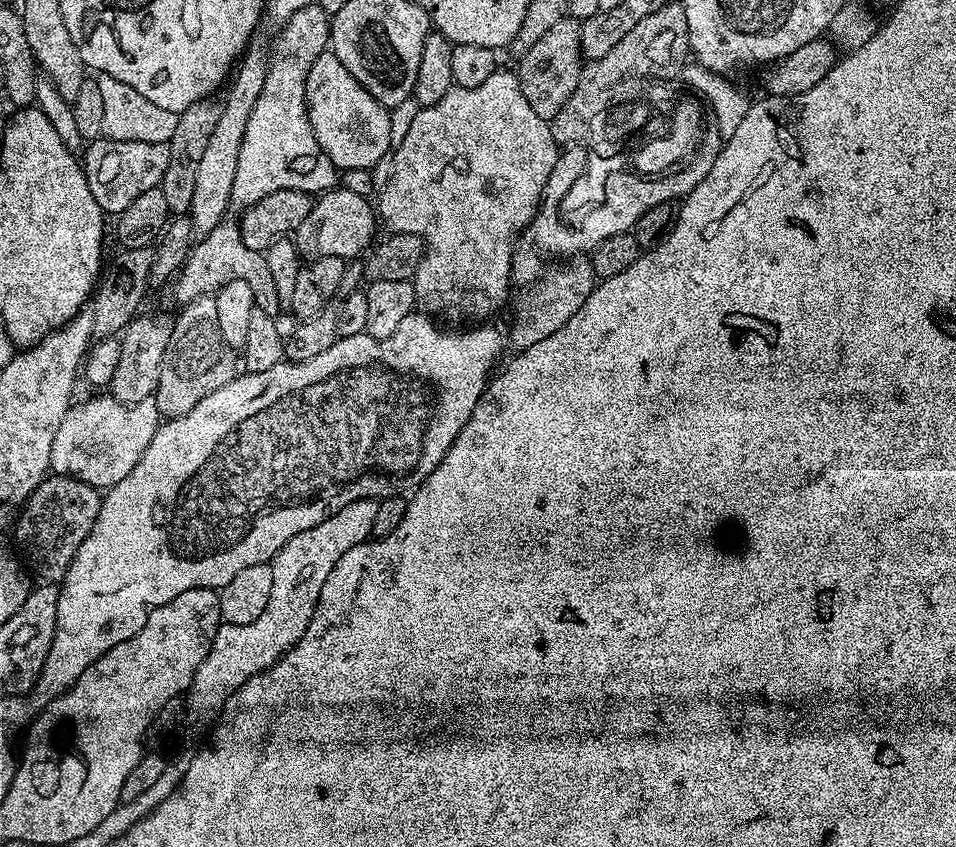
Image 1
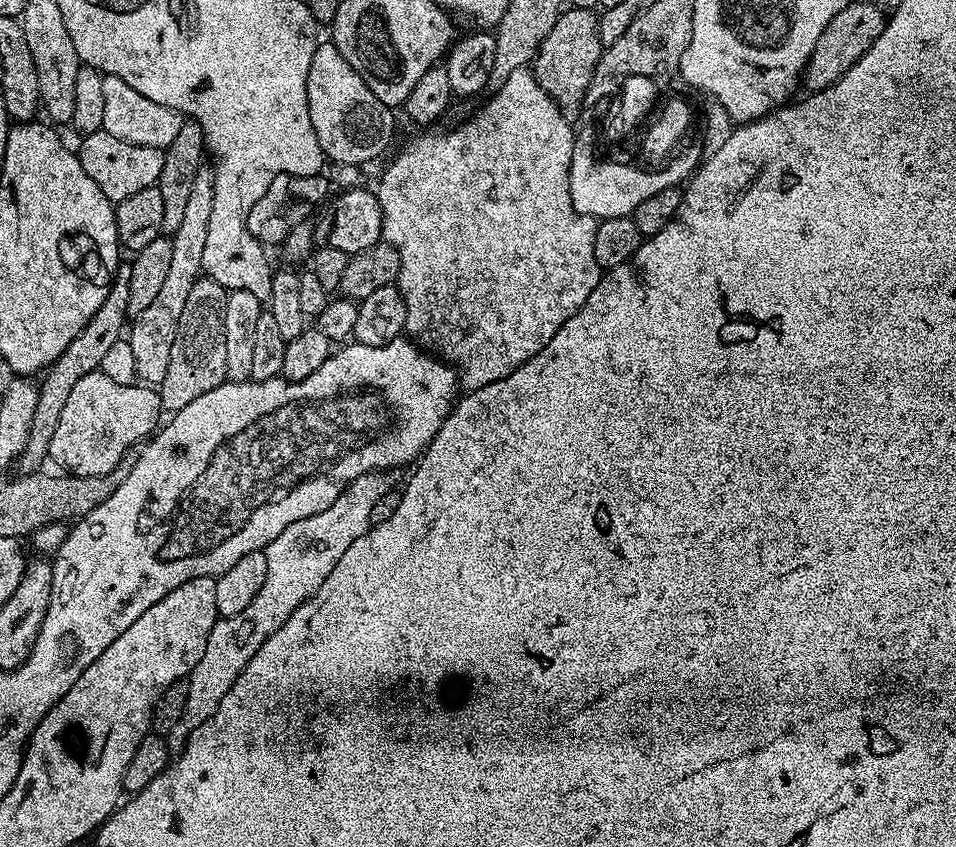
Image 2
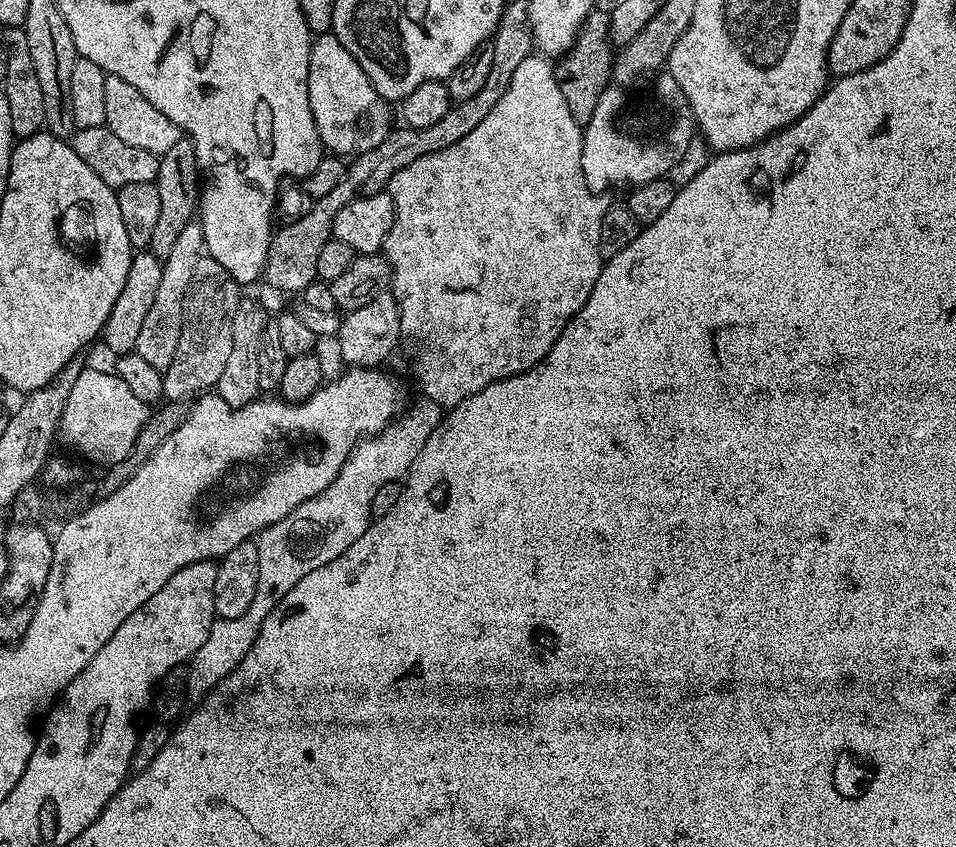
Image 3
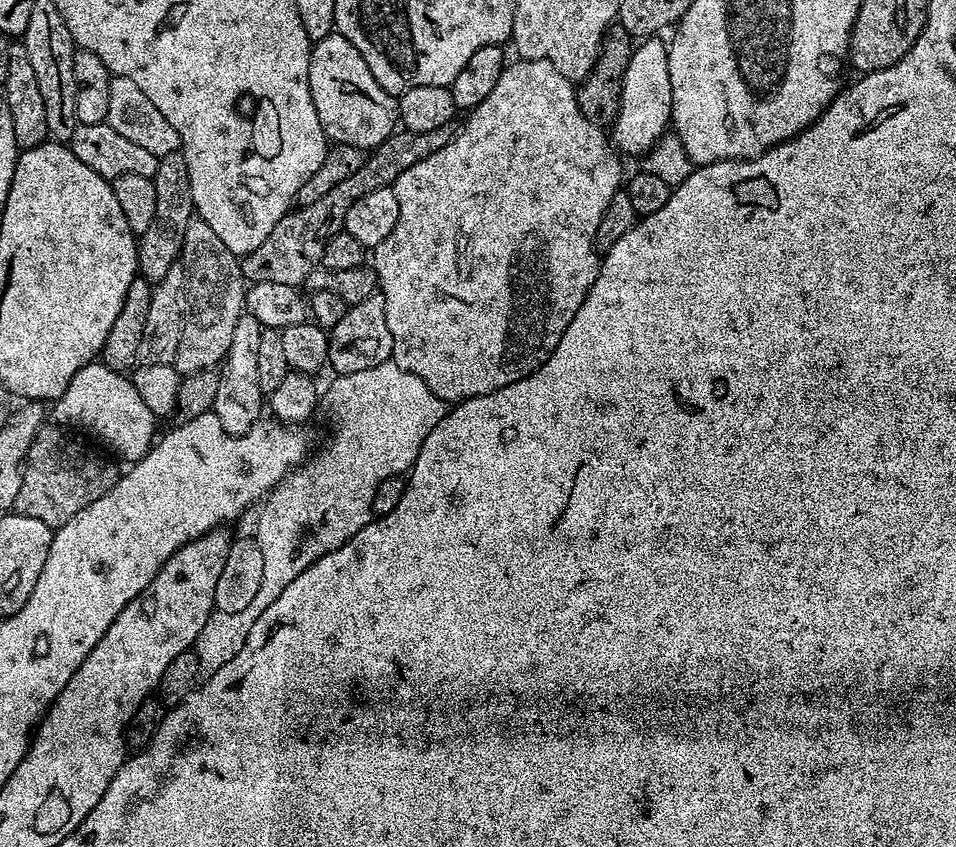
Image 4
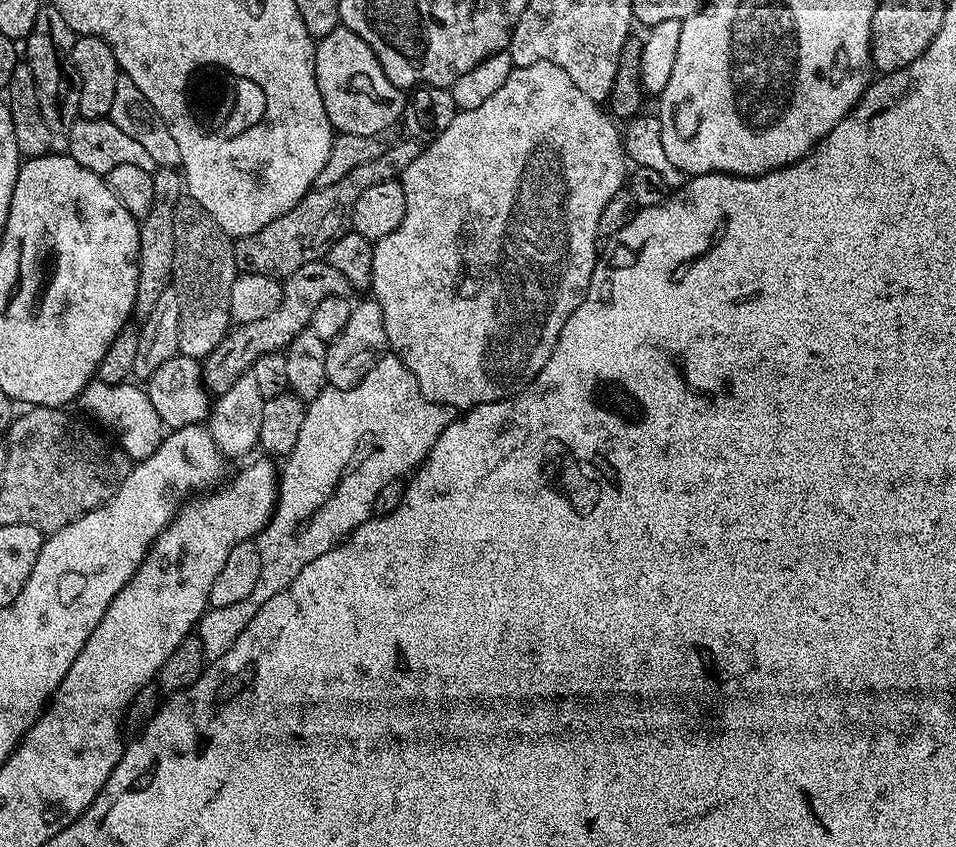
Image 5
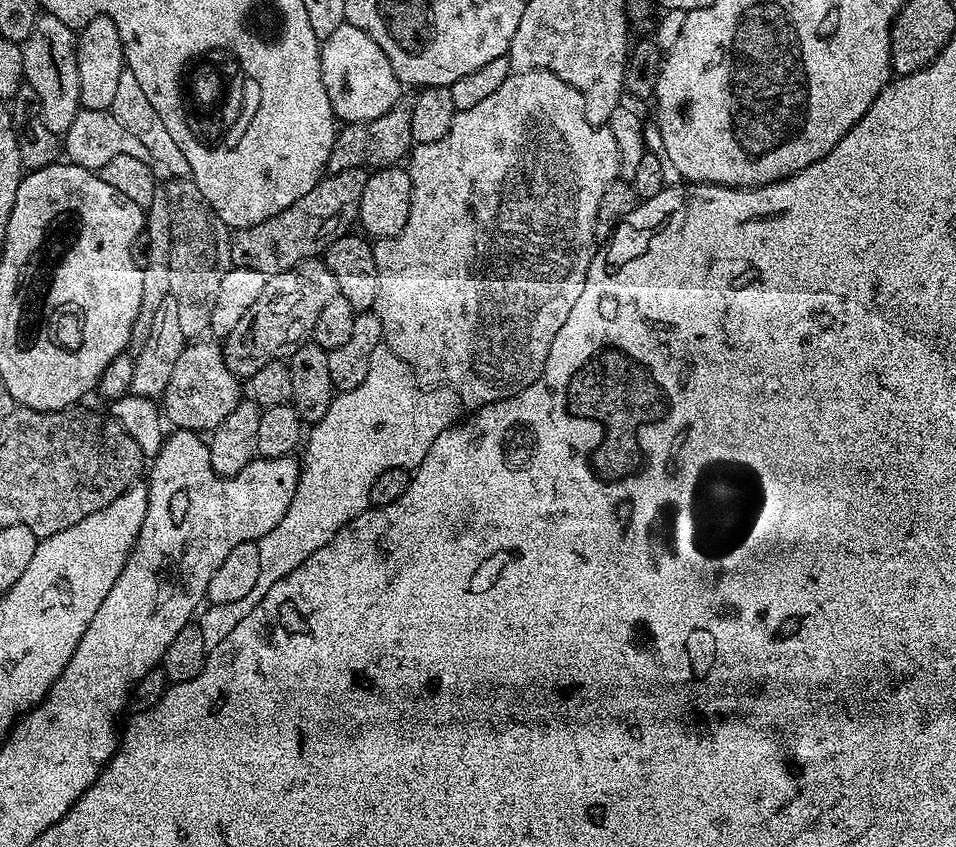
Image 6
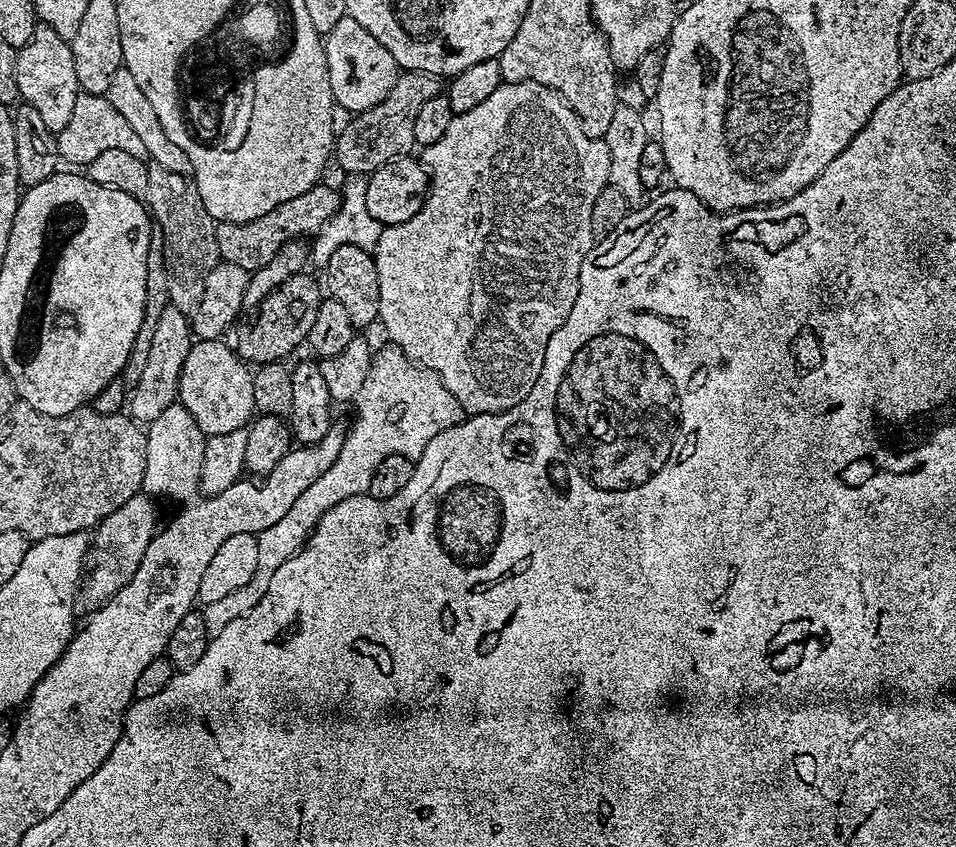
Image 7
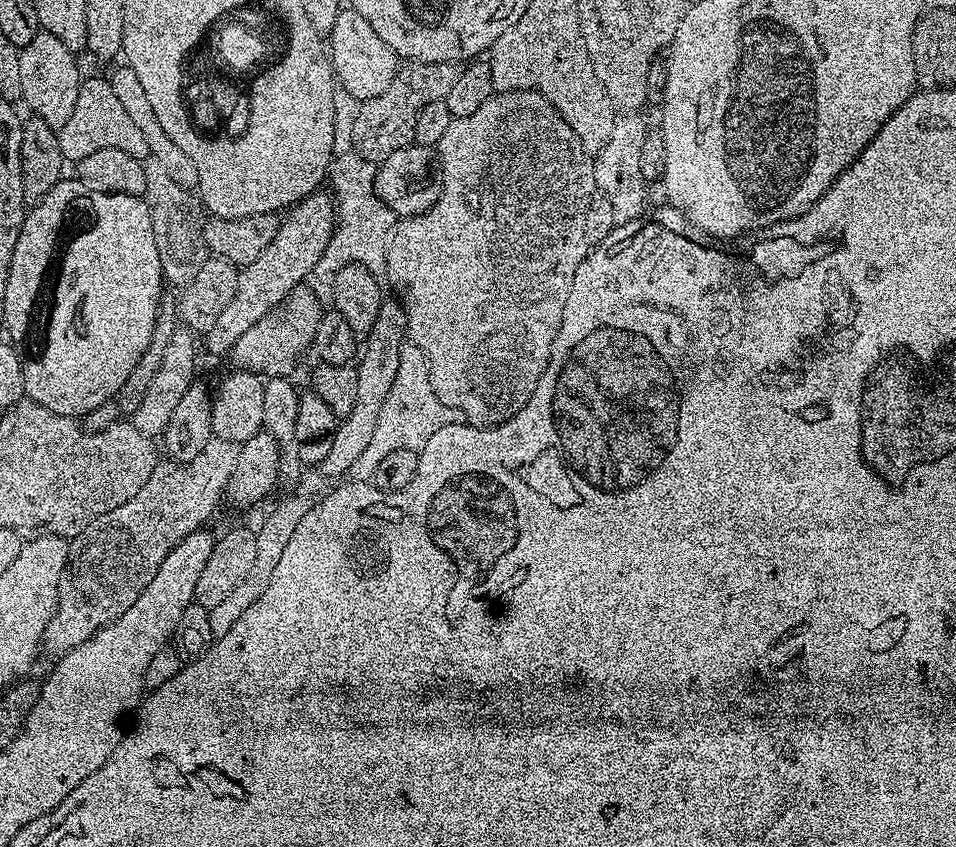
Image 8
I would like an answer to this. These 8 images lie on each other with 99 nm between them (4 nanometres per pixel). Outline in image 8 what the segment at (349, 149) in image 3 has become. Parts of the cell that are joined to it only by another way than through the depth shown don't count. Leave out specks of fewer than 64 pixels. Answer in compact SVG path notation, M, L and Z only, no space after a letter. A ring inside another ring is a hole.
M341 7L330 37L330 55L337 85L349 91L359 102L378 98L378 94L382 94L382 90L386 90L386 86L394 82L398 67L396 52L390 50L386 42L382 42L379 34L371 28L370 22L366 22L366 18L362 18L362 14L358 14L353 8Z

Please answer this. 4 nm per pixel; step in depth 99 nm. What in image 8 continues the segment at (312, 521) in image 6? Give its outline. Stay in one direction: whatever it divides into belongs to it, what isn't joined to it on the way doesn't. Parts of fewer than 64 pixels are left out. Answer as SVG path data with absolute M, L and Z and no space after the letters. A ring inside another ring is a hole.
M410 342L401 344L398 374L394 374L394 386L390 386L390 394L386 394L386 402L382 402L382 411L378 413L378 426L374 429L374 438L370 438L366 450L359 456L358 462L354 462L351 475L356 478L372 477L374 470L378 470L378 462L382 462L386 454L403 448L419 450L426 442L430 442L430 437L437 430L442 430L442 426L455 424L457 420L457 413L447 408L438 398L438 394L434 394L426 354L422 354L422 350L418 350L418 346ZM288 496L261 522L260 528L255 529L254 566L250 566L246 578L242 578L242 582L238 582L238 586L234 586L234 591L224 601L218 602L218 606L208 610L213 637L226 634L226 630L230 630L230 626L234 626L234 622L238 622L238 618L242 618L242 614L246 614L246 609L254 606L254 602L262 594L262 590L266 590L266 586L274 574L274 566L278 566L278 558L282 558L282 550L286 550L286 542L290 542L290 534L294 534L294 530L298 530L298 522L302 522L309 507L309 501L304 501L302 497Z

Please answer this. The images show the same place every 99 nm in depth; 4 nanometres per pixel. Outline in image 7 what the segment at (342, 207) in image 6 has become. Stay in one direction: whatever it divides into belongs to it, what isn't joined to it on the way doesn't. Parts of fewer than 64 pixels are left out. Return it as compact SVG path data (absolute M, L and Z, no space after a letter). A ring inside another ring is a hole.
M327 182L315 184L306 194L298 194L298 198L290 198L290 202L282 202L282 206L274 206L270 214L262 214L262 218L254 218L250 222L217 223L218 254L225 264L242 266L242 270L254 273L266 262L274 259L274 254L282 250L292 240L303 241L312 238L324 227L324 223L338 210L340 205L339 191L331 188Z

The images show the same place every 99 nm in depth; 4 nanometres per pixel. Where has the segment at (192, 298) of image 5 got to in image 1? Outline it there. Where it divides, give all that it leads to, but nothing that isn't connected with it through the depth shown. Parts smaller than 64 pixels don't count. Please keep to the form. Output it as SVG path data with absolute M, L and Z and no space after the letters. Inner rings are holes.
M215 295L199 296L179 309L180 317L175 317L170 342L166 346L166 354L162 354L162 374L158 374L155 402L161 417L173 420L182 414L190 414L202 398L214 394L214 390L222 390L226 382L238 375L238 356L222 338L222 330L218 330L218 306Z

